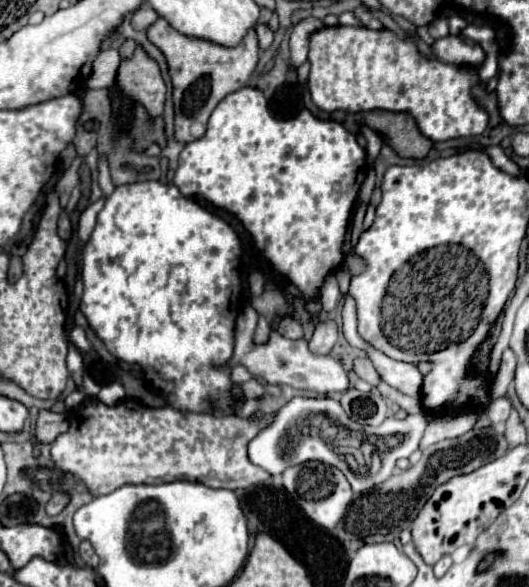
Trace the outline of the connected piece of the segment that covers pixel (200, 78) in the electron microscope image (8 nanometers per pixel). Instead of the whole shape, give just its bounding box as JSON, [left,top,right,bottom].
[148,19,258,143]

